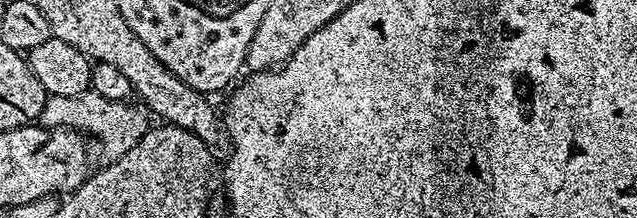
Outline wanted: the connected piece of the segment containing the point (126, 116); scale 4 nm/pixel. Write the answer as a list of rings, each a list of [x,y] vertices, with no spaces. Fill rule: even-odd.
[[[88,89],[77,96],[49,95],[41,110],[39,123],[46,129],[68,128],[70,131],[80,132],[90,140],[98,139],[109,157],[118,159],[145,136],[151,126],[151,119],[148,118],[150,116],[146,108],[136,102],[108,99]]]

